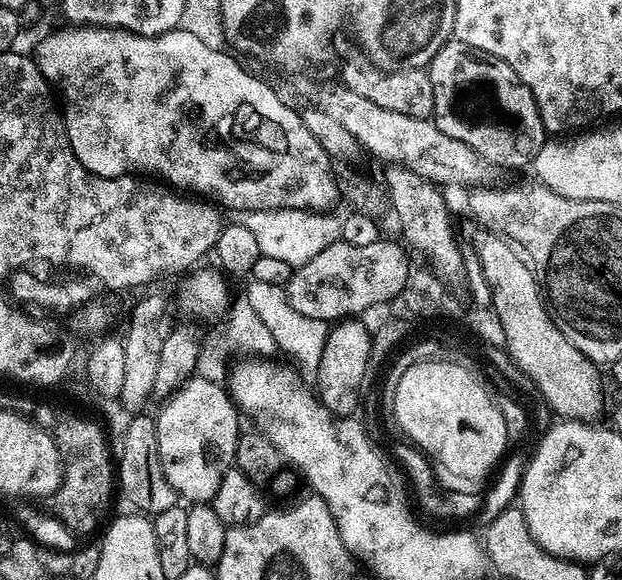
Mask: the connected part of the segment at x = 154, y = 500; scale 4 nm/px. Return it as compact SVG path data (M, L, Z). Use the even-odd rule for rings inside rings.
M133 414L125 424L125 433L121 436L121 453L115 456L115 480L119 492L125 495L130 509L156 518L172 513L173 507L179 504L176 490L167 482L167 474L163 474L163 466L159 458L159 442L157 441L157 422L152 415Z

